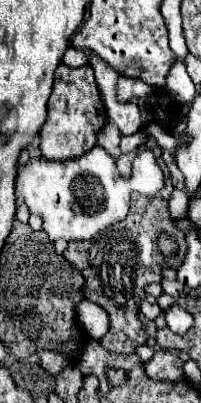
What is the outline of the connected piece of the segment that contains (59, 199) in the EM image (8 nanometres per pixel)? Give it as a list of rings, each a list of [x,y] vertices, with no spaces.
[[[94,147],[78,159],[70,161],[46,161],[30,159],[26,165],[18,167],[16,193],[24,199],[30,213],[36,213],[44,221],[44,231],[52,241],[88,241],[98,231],[122,221],[128,213],[130,193],[138,191],[144,195],[154,195],[164,187],[164,173],[156,163],[151,150],[139,152],[133,159],[130,179],[122,179],[116,171],[112,155],[102,147]]]

